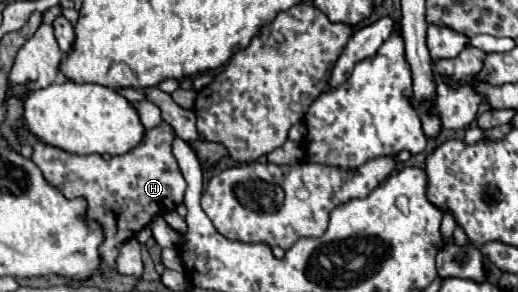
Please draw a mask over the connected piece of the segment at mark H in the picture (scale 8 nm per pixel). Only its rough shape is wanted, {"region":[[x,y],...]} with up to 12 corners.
{"region":[[160,123],[140,147],[72,155],[42,141],[32,161],[104,235],[100,271],[162,209],[184,201]]}

